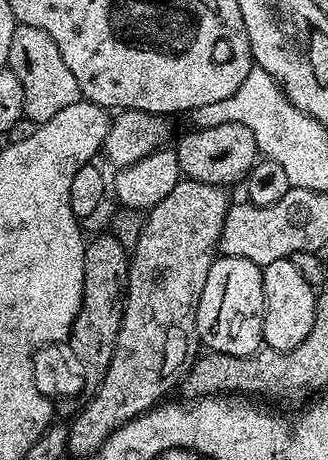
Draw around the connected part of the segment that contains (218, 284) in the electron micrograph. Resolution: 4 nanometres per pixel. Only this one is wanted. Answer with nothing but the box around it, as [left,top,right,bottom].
[196,255,264,355]

